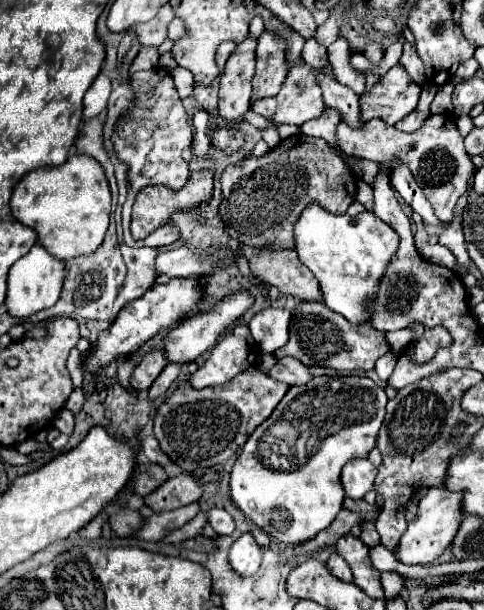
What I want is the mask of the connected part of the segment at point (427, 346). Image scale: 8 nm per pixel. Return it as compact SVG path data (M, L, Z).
M445 327L425 329L425 333L421 335L421 339L417 341L417 347L415 347L415 361L425 363L427 359L431 359L435 355L435 351L439 347L447 347L449 343L451 343L451 335L447 335Z

